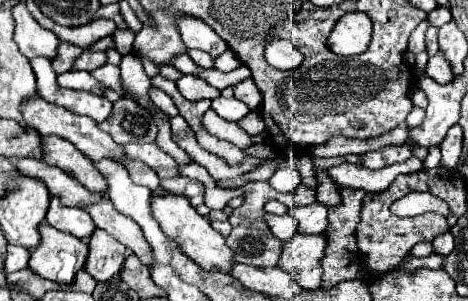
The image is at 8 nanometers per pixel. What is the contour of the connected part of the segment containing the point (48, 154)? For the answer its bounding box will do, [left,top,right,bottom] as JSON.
[41,135,107,193]

